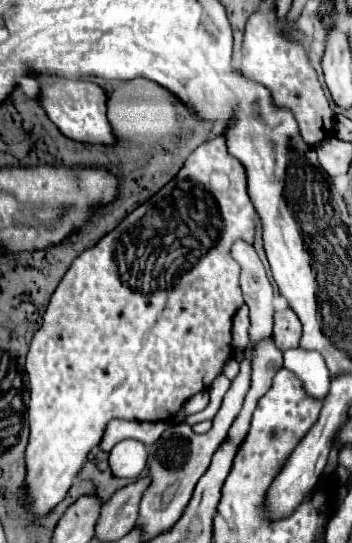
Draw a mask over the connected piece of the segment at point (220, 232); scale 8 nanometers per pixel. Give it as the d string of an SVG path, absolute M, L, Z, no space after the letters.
M218 131L212 139L202 143L184 163L180 173L166 183L158 195L150 197L146 203L142 203L138 209L134 209L114 231L104 235L94 247L86 249L82 255L74 259L70 269L66 271L64 279L60 281L58 289L54 291L50 305L44 313L44 325L38 329L30 343L30 353L26 359L26 371L30 375L30 443L26 447L26 485L28 485L28 497L30 497L30 511L34 511L34 517L46 515L46 511L54 509L70 491L72 481L80 473L88 453L100 445L102 435L112 419L124 419L124 421L170 421L182 405L196 393L206 391L210 383L222 373L224 363L232 357L232 317L236 311L244 305L242 291L240 291L240 265L232 259L230 247L234 241L242 239L250 245L254 245L254 233L256 223L260 221L250 195L248 195L248 177L244 165L228 153L226 147L226 133Z

